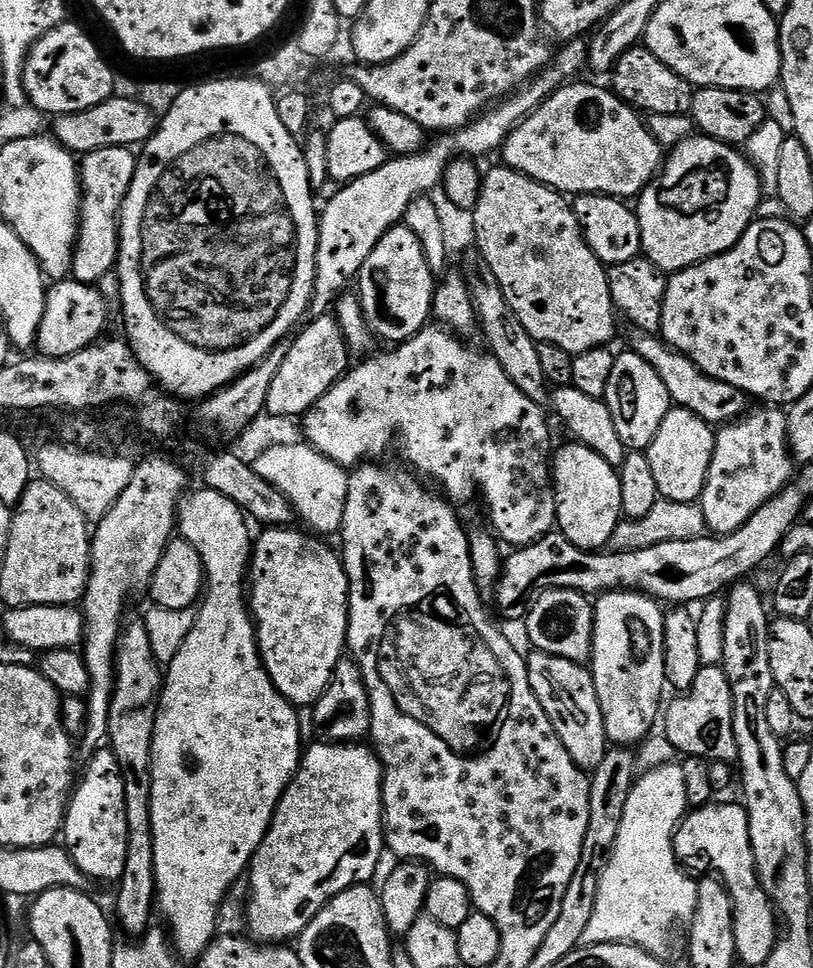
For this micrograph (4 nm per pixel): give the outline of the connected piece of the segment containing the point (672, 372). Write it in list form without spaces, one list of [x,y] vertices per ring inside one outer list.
[[[640,334],[635,338],[637,340],[630,344],[631,351],[646,358],[646,362],[650,362],[650,366],[654,366],[654,370],[658,370],[658,378],[662,378],[662,383],[666,385],[666,390],[675,407],[690,410],[694,414],[698,414],[698,418],[702,418],[707,424],[713,426],[733,424],[735,420],[739,420],[749,411],[750,397],[746,393],[726,382],[718,382],[714,378],[702,374],[702,370],[698,370],[698,366],[694,366],[694,362],[690,362],[690,358],[667,347],[659,335]]]

